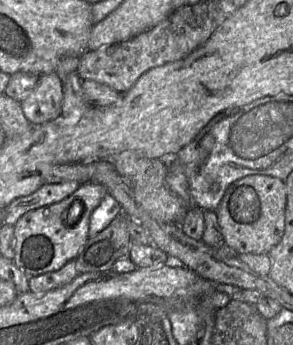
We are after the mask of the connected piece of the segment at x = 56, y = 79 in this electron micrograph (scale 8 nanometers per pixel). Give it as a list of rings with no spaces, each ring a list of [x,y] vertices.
[[[55,72],[44,74],[35,88],[21,101],[31,124],[43,124],[61,116],[63,81]]]

